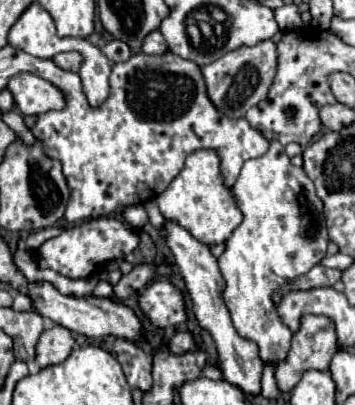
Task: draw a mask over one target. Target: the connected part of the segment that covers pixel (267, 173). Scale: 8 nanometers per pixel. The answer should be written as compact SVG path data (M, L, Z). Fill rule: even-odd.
M270 141L268 151L262 157L248 159L232 185L232 195L236 199L238 209L242 211L244 219L240 227L228 237L226 251L218 257L220 273L226 281L224 289L224 301L232 315L236 331L244 337L254 341L260 347L260 355L264 363L280 363L286 359L290 349L292 331L282 323L282 319L276 313L276 305L272 303L272 293L286 285L288 281L304 275L314 265L318 265L326 257L328 247L328 235L326 235L326 221L322 217L322 201L314 195L314 183L304 173L302 167L294 167L290 163L290 157L284 153L284 145L278 141ZM292 189L298 195L298 203L292 205L284 199L284 191Z

